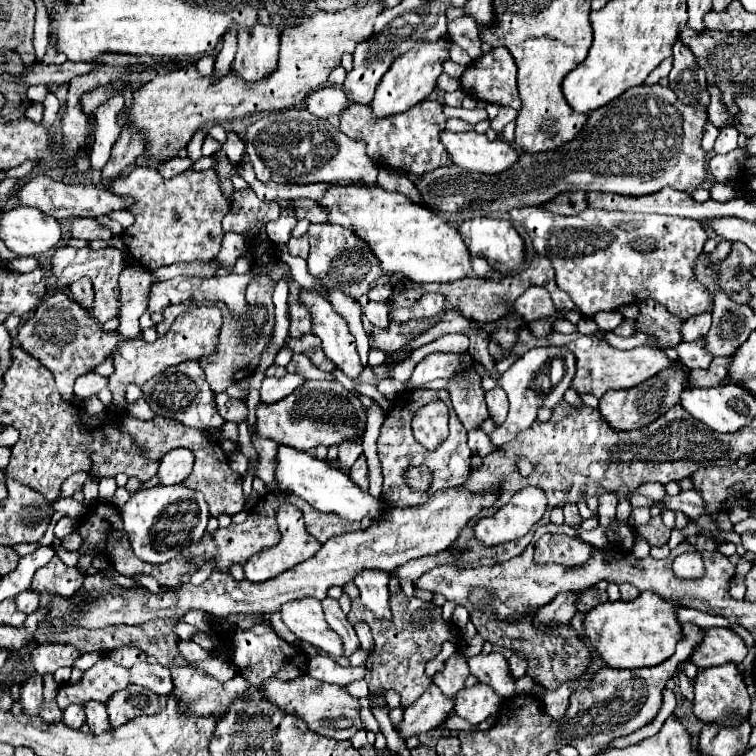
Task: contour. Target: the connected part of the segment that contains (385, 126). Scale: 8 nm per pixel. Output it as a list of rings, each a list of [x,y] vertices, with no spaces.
[[[421,101],[413,105],[409,111],[381,119],[377,123],[371,121],[371,113],[367,111],[367,105],[351,103],[349,109],[341,115],[341,131],[349,139],[365,141],[367,153],[373,157],[375,163],[383,163],[387,167],[393,167],[397,171],[403,171],[407,175],[421,175],[425,171],[433,171],[443,165],[451,165],[451,157],[447,149],[439,141],[439,133],[445,129],[447,117],[443,115],[441,101]]]

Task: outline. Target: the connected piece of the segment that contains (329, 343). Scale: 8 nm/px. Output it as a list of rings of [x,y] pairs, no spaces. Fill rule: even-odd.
[[[301,287],[301,305],[309,309],[313,317],[311,333],[323,341],[325,355],[341,369],[349,379],[355,379],[363,367],[357,355],[355,337],[351,335],[345,319],[333,309],[329,299],[319,289]]]

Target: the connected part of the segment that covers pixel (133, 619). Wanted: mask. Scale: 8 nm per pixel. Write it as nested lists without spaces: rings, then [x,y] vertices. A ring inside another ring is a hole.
[[[455,487],[455,489],[443,489],[433,493],[423,505],[417,507],[405,507],[405,509],[389,509],[381,521],[373,521],[367,529],[359,529],[353,533],[343,533],[331,537],[317,555],[303,561],[301,565],[295,565],[293,569],[263,581],[263,583],[251,583],[243,579],[237,583],[231,575],[215,573],[201,583],[199,587],[193,585],[179,585],[175,589],[167,589],[159,595],[147,591],[147,589],[117,589],[111,593],[105,593],[101,599],[93,601],[83,609],[79,617],[71,617],[69,621],[77,621],[79,625],[87,629],[101,629],[107,625],[143,625],[155,617],[181,617],[189,609],[201,609],[215,617],[227,617],[231,613],[275,613],[281,609],[287,601],[299,601],[305,597],[313,599],[325,599],[327,589],[331,585],[345,585],[355,579],[357,573],[363,573],[365,569],[377,569],[377,571],[393,571],[395,567],[417,559],[425,555],[435,555],[439,551],[445,551],[461,533],[463,525],[475,517],[483,507],[489,507],[495,503],[497,495],[471,495],[471,491]]]

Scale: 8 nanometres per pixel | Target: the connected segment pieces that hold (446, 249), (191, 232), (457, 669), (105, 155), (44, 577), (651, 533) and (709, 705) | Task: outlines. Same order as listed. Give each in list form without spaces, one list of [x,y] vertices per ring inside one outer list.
[[[337,185],[319,203],[329,211],[329,223],[353,227],[369,243],[385,273],[403,273],[413,283],[451,283],[465,279],[471,271],[471,253],[461,233],[449,223],[439,223],[437,213],[409,201],[403,193],[381,187]]]
[[[135,167],[133,171],[117,177],[117,181],[111,181],[107,189],[113,189],[113,193],[121,193],[121,197],[133,197],[133,209],[129,209],[135,215],[135,223],[123,231],[121,239],[129,251],[129,257],[141,263],[145,269],[153,271],[161,265],[171,263],[183,263],[183,261],[211,261],[217,257],[223,241],[221,231],[221,219],[229,213],[229,199],[225,191],[221,189],[221,181],[217,171],[193,171],[187,169],[173,179],[163,179],[153,167]]]
[[[453,653],[445,661],[445,667],[433,675],[433,683],[437,683],[437,687],[445,695],[453,697],[463,689],[463,683],[469,675],[471,673],[469,673],[469,667],[467,667],[467,659],[461,653]]]
[[[117,81],[113,83],[113,87],[117,89],[117,95],[111,97],[109,101],[105,101],[105,105],[101,105],[97,111],[93,111],[95,115],[95,145],[91,149],[91,169],[103,169],[105,163],[109,161],[109,151],[113,147],[113,143],[119,139],[119,127],[117,127],[117,113],[123,107],[123,91],[125,91],[125,81]]]
[[[55,555],[49,565],[43,569],[37,569],[31,589],[33,591],[47,591],[55,595],[73,595],[83,583],[83,575],[75,567],[67,567],[57,555]]]
[[[661,515],[651,517],[651,521],[647,525],[641,525],[639,531],[633,529],[633,537],[643,537],[651,547],[663,547],[669,543],[669,535],[671,529],[667,529],[661,521]]]
[[[725,663],[719,667],[709,667],[709,669],[701,669],[695,677],[695,699],[693,699],[693,713],[709,723],[721,723],[721,725],[735,725],[741,719],[745,719],[749,715],[749,705],[751,705],[751,697],[747,693],[747,687],[743,683],[743,675],[737,669],[737,663]]]

